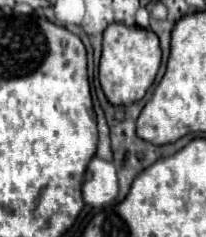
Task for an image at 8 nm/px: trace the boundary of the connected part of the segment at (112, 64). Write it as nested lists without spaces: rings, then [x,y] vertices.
[[[113,22],[103,34],[103,56],[99,64],[99,82],[107,100],[115,106],[129,106],[145,96],[145,92],[155,82],[161,66],[161,46],[159,38],[149,28],[123,26]]]

